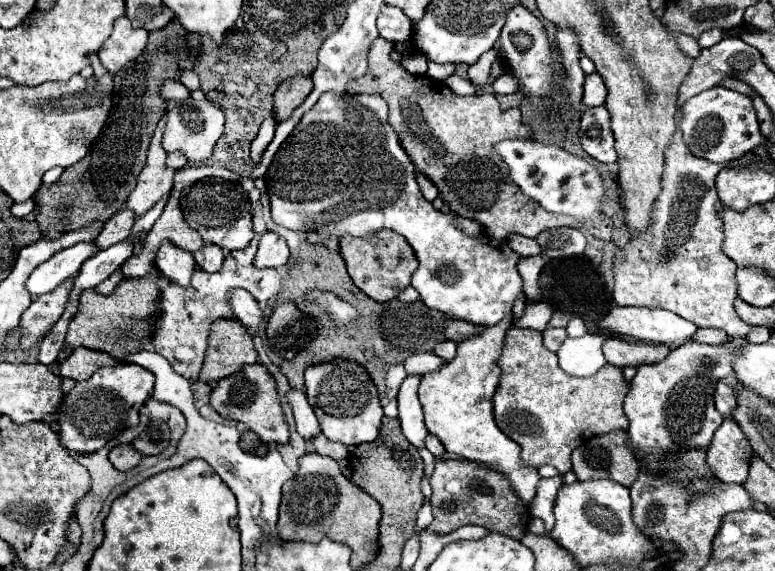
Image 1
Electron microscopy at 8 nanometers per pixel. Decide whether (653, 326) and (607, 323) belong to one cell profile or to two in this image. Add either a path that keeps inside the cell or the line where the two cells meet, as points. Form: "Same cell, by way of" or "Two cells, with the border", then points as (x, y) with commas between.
Same cell, by way of (630, 316)

